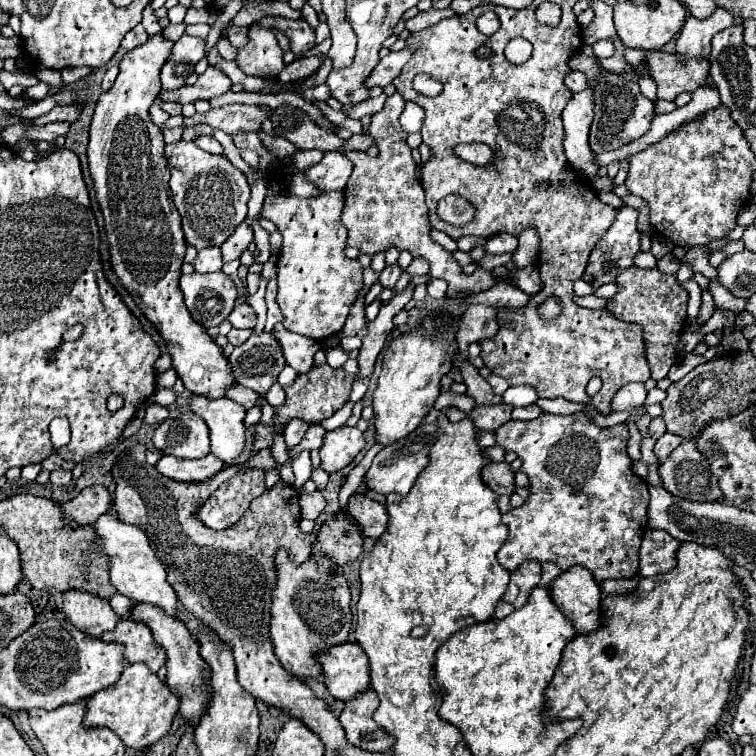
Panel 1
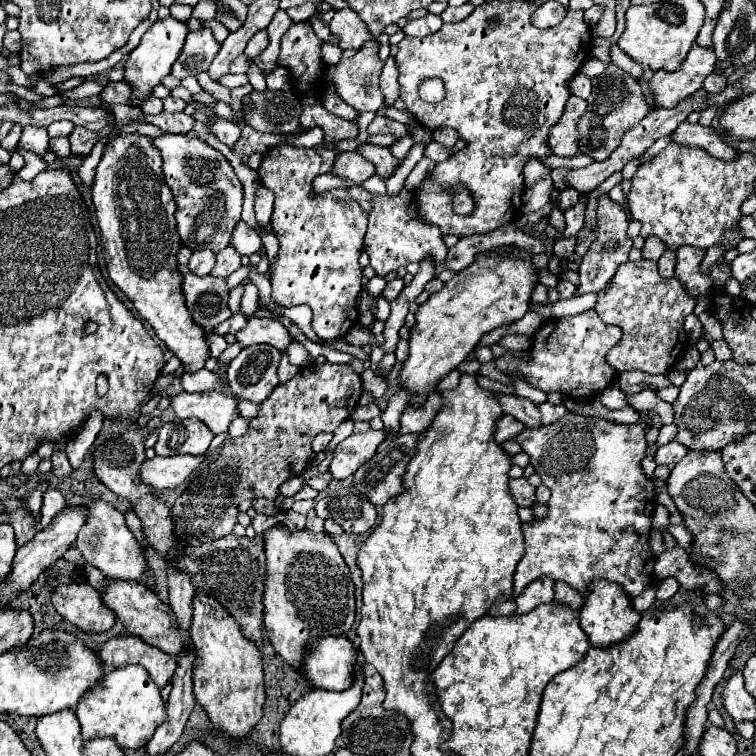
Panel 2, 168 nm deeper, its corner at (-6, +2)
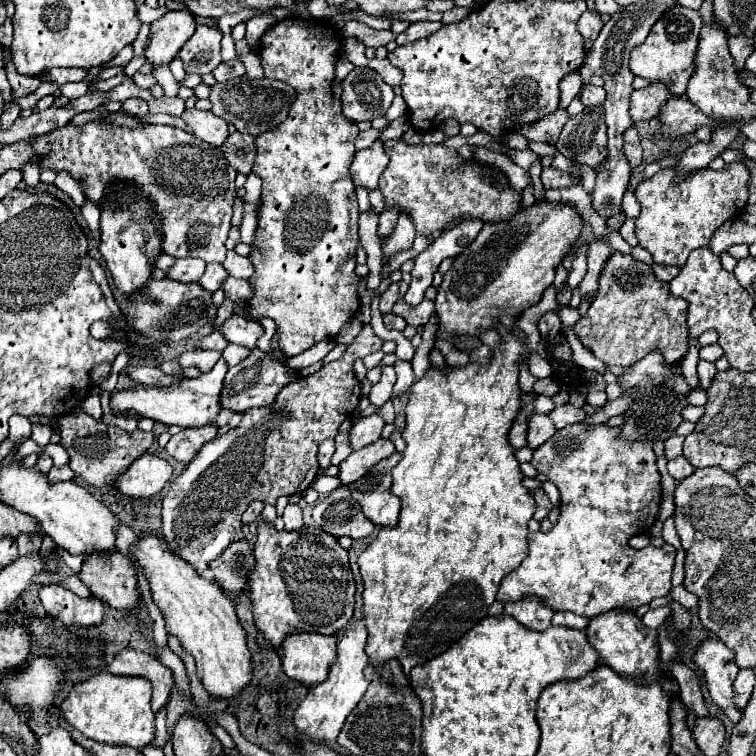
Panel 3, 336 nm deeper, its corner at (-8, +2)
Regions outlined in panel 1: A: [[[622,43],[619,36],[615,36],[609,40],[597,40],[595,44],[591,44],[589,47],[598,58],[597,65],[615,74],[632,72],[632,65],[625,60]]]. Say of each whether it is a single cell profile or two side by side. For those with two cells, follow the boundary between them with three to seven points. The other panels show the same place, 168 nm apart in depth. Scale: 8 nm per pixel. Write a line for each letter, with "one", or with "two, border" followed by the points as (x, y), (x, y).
A: two, border (610, 39), (614, 46), (613, 54), (598, 59)

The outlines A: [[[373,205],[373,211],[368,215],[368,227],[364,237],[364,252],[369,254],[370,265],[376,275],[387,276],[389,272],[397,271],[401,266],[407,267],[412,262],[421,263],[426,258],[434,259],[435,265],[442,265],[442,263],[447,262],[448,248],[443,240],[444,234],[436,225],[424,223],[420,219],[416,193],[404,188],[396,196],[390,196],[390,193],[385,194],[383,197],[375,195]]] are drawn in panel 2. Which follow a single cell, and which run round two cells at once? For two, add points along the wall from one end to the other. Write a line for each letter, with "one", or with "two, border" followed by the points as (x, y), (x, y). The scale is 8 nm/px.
A: one

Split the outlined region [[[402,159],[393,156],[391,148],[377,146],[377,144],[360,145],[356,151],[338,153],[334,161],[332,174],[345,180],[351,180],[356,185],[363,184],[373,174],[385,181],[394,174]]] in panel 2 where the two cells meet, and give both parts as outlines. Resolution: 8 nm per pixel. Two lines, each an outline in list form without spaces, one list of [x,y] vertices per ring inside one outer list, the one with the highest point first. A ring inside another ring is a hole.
[[[377,144],[360,145],[356,152],[366,160],[370,160],[376,168],[376,174],[379,178],[385,181],[391,174],[394,174],[397,166],[400,166],[402,159],[393,156],[391,148],[385,146],[377,146]]]
[[[344,151],[338,153],[332,174],[345,180],[351,180],[356,185],[361,185],[367,178],[376,174],[376,168],[370,160],[366,160],[358,152]]]

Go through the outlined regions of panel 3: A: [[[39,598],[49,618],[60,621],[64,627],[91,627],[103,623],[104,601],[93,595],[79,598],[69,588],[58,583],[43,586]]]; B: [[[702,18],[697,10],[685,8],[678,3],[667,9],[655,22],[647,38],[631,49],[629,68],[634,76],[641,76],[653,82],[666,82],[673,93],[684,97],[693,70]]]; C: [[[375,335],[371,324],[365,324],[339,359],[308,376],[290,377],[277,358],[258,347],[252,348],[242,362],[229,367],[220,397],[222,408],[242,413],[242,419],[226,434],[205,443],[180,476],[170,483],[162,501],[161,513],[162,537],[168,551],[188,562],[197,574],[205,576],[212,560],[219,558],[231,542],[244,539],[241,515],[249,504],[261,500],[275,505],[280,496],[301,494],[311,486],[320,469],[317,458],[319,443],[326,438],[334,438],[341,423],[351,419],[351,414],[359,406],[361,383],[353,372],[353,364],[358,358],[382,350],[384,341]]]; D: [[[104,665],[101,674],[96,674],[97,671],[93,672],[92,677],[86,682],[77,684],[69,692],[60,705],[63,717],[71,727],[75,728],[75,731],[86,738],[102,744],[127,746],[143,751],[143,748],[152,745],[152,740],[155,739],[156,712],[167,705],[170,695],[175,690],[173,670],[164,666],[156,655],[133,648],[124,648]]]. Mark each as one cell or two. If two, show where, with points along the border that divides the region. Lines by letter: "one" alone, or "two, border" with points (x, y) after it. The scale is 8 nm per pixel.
A: one
B: one
C: two, border (295, 378), (289, 381), (276, 394), (270, 404), (250, 407), (242, 413)
D: two, border (103, 669), (117, 675), (140, 675), (144, 677), (151, 684), (151, 708), (155, 713)

